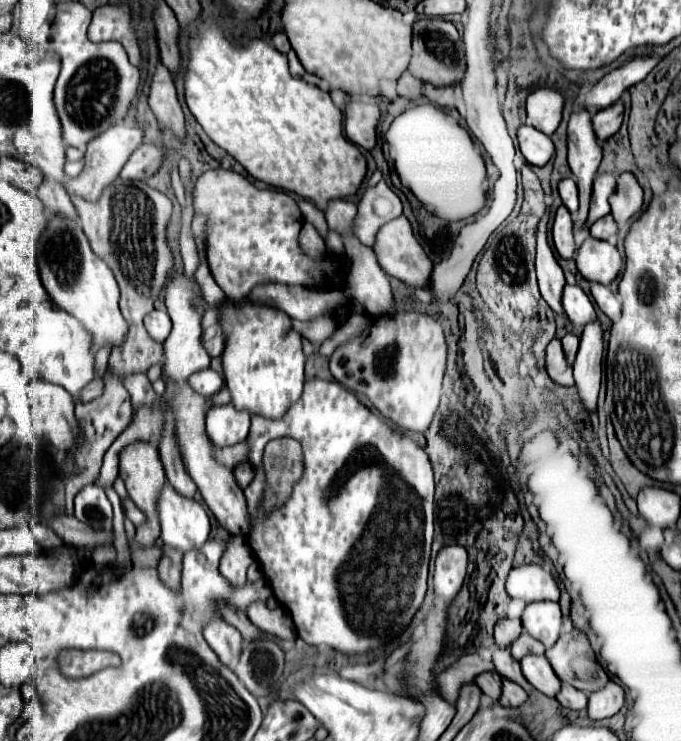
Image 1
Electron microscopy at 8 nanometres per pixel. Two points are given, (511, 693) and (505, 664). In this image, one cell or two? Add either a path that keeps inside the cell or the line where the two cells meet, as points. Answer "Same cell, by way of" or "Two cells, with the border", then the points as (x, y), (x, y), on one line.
Two cells, with the border (503, 677), (506, 678), (506, 680), (511, 680), (512, 682), (519, 684), (523, 689), (526, 689), (529, 693)

